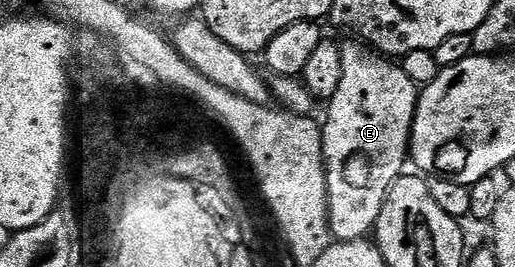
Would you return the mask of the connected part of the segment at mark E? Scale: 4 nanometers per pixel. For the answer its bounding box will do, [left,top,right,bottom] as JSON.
[321,41,420,243]

